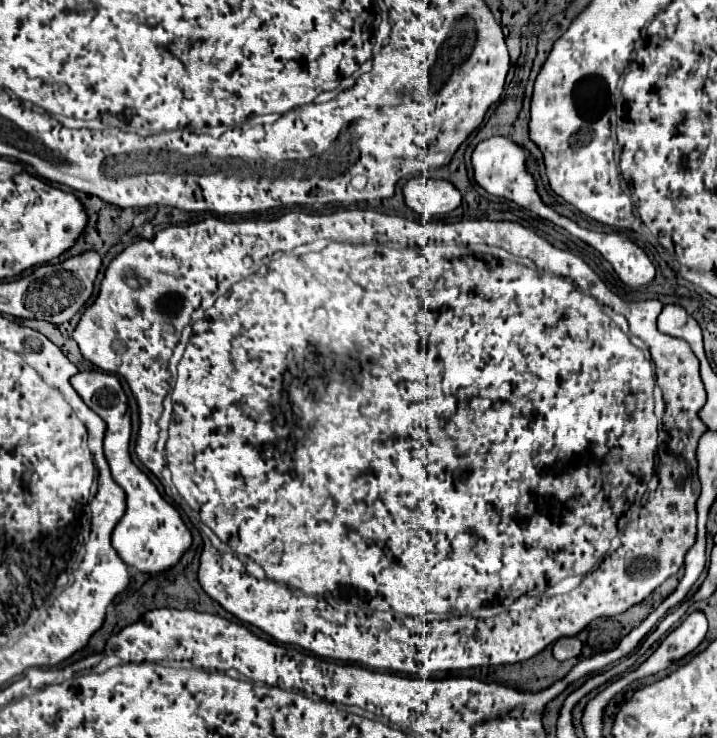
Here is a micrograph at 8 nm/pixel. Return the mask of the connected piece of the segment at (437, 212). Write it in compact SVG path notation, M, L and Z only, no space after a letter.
M413 177L403 187L405 203L420 217L429 221L441 217L461 205L459 189L441 179L431 177Z

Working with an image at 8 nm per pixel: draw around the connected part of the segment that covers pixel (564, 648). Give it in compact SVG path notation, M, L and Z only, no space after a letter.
M563 637L553 645L553 657L557 661L573 659L581 653L581 641L577 637Z

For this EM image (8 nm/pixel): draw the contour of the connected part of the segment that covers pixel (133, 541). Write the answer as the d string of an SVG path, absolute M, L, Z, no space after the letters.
M89 371L89 373L77 373L71 379L71 385L81 395L81 399L87 403L91 411L95 411L105 423L105 457L111 467L111 475L117 481L117 485L125 491L125 515L117 523L113 531L113 547L121 555L121 559L137 567L145 573L159 573L169 567L173 567L185 549L191 545L191 531L183 523L179 511L171 507L155 489L155 485L149 481L149 477L133 463L129 453L129 441L131 441L131 415L127 409L127 395L121 387L121 381L113 373L105 371Z

